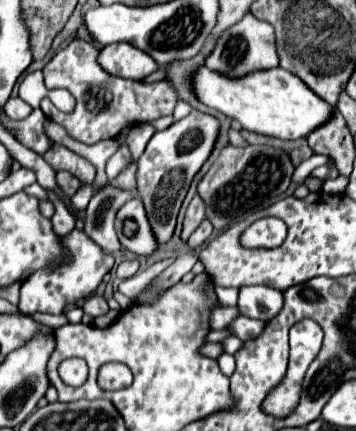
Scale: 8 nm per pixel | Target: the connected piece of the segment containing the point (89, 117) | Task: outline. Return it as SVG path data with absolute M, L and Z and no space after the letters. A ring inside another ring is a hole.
M75 38L67 48L57 52L53 60L49 60L43 68L45 86L49 90L63 86L77 100L77 106L71 114L59 112L49 98L41 100L41 110L45 112L45 116L61 124L67 130L67 134L71 134L71 138L83 140L85 144L95 144L105 138L115 138L127 122L141 124L141 122L151 122L155 118L173 114L173 108L177 104L177 92L169 80L145 84L139 80L135 82L135 80L107 76L107 72L99 68L97 54L99 54L99 48L95 46L93 40Z

